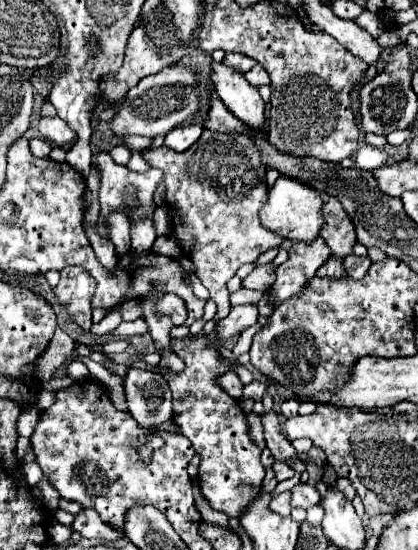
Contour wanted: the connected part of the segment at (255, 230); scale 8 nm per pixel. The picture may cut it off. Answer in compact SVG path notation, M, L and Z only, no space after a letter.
M205 129L189 151L177 153L163 145L145 151L143 159L149 167L157 167L165 175L165 207L171 215L171 231L175 231L183 253L193 261L197 277L217 303L217 315L213 317L217 323L231 311L225 283L243 263L253 263L263 251L283 243L279 235L259 223L259 207L267 201L269 191L259 153L245 135L235 137Z

